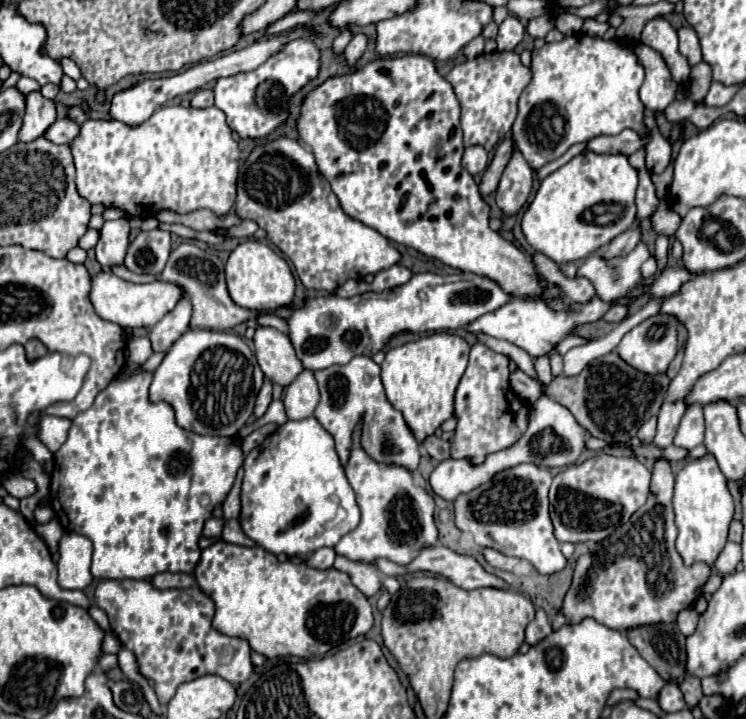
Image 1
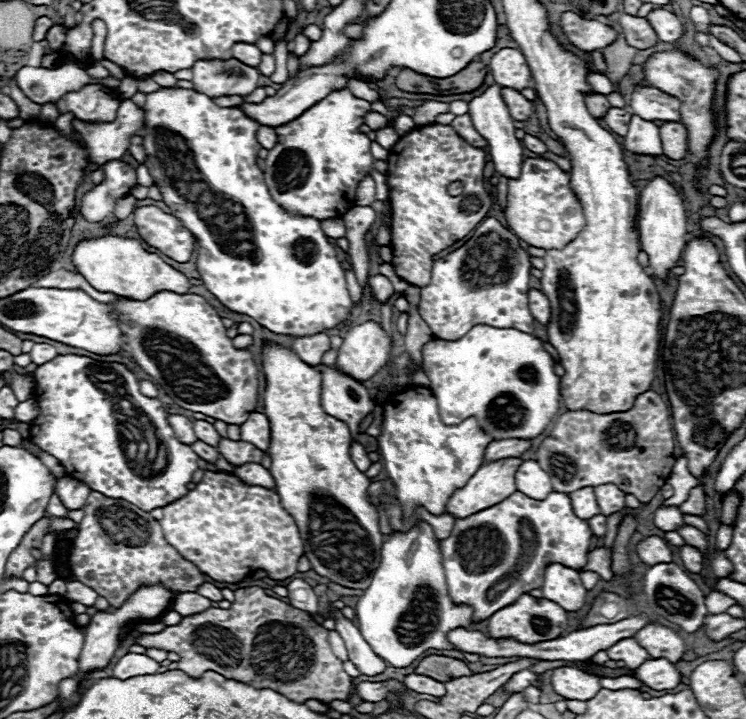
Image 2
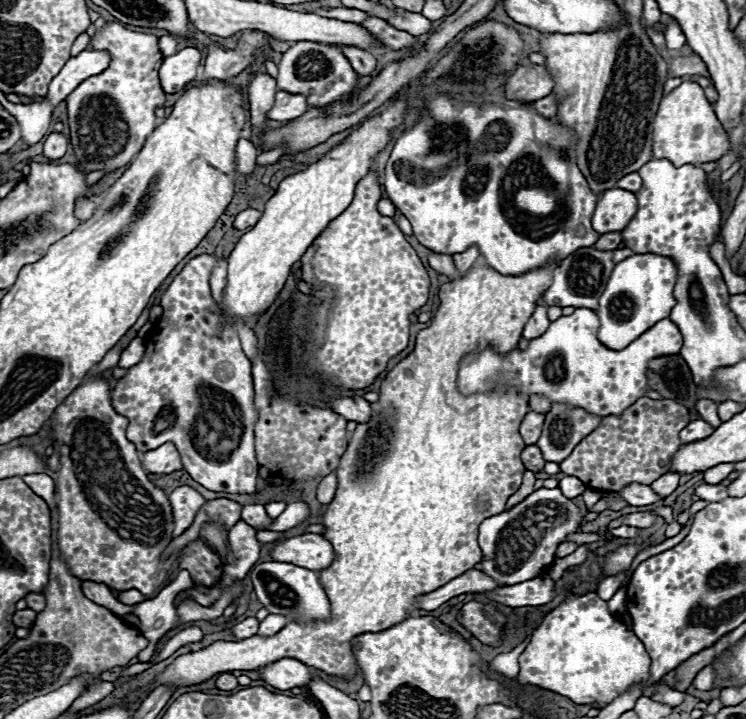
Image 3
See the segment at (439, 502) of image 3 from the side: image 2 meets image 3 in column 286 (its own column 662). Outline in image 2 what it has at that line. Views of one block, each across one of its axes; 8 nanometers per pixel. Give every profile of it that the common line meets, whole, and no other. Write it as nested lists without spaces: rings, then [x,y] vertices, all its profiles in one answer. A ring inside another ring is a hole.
[[[650,622],[644,628],[640,628],[634,634],[636,642],[646,648],[646,652],[652,658],[668,658],[670,662],[678,662],[682,660],[684,654],[684,642],[682,636],[666,626],[662,626],[660,622]]]

